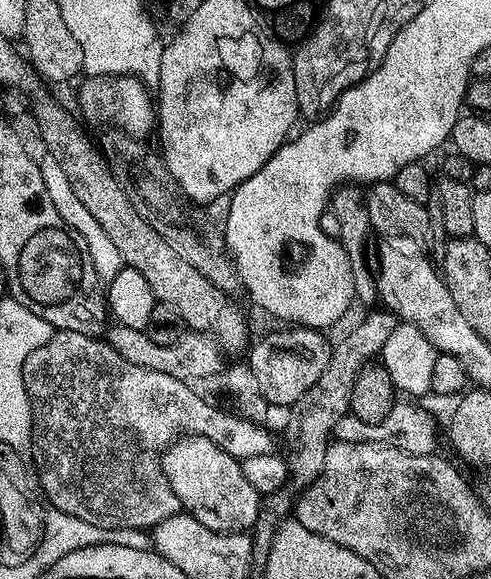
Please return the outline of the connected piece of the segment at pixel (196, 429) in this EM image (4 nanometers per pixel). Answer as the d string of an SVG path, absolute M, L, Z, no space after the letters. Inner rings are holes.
M52 331L49 342L37 346L29 358L23 363L23 381L25 390L29 394L31 403L31 453L35 456L35 471L39 473L39 484L43 487L43 493L47 500L53 502L57 510L65 514L73 514L73 518L81 518L81 522L93 522L93 526L105 526L106 528L141 528L153 530L170 516L180 515L181 505L177 494L171 492L169 482L163 473L161 453L172 440L184 435L204 436L213 441L221 450L240 461L253 454L265 454L269 450L267 444L267 432L259 424L246 420L243 416L234 416L223 408L218 408L210 399L198 396L188 381L178 380L169 374L157 374L157 370L145 370L145 366L136 366L126 358L121 358L117 350L113 350L106 339L77 334L76 332Z

